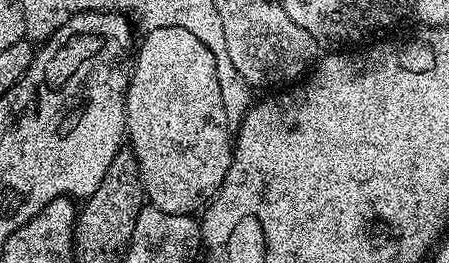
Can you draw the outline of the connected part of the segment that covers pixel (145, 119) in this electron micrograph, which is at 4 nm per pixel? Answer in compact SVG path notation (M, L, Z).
M158 27L157 29L146 32L142 37L144 38L143 44L140 47L138 44L137 50L133 55L131 80L127 86L127 96L125 97L125 117L127 118L126 138L129 140L129 148L136 155L136 159L139 162L139 175L143 180L143 187L150 206L156 207L157 210L164 211L170 215L194 216L196 213L202 212L221 189L221 185L229 173L231 152L233 150L233 135L232 132L227 132L229 130L229 124L225 117L225 109L221 105L221 89L217 85L215 58L211 50L197 37L193 37L193 33L189 33L189 29L185 29L184 27Z

